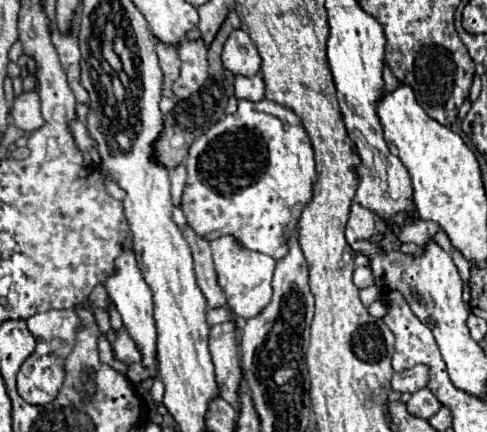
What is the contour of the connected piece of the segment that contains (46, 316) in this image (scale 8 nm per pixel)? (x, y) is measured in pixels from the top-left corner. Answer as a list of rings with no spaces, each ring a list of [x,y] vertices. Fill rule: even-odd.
[[[50,310],[38,316],[32,316],[26,320],[32,336],[36,338],[36,350],[26,358],[22,364],[24,374],[18,380],[18,394],[32,406],[44,406],[52,402],[62,388],[64,380],[64,360],[72,352],[74,346],[74,332],[80,324],[78,316],[74,316],[74,310]],[[54,374],[54,376],[52,376]]]

